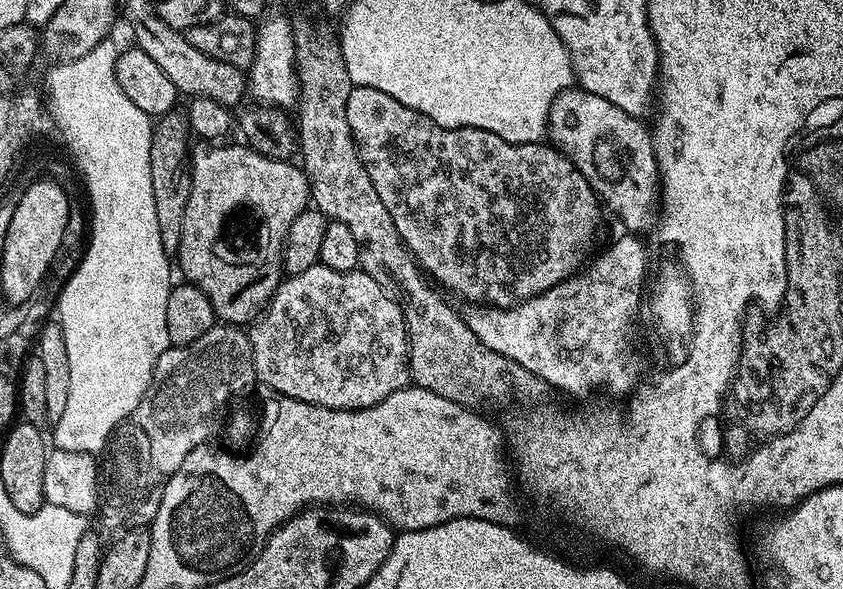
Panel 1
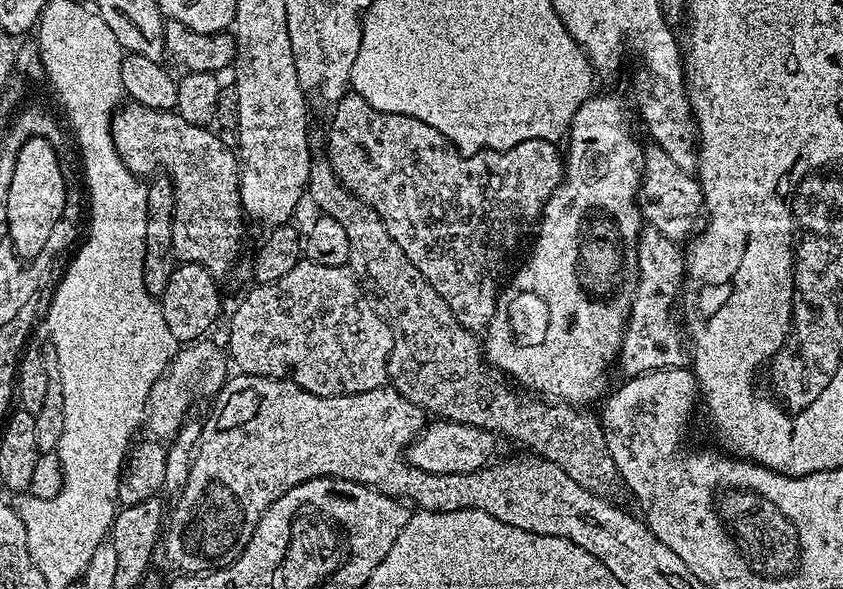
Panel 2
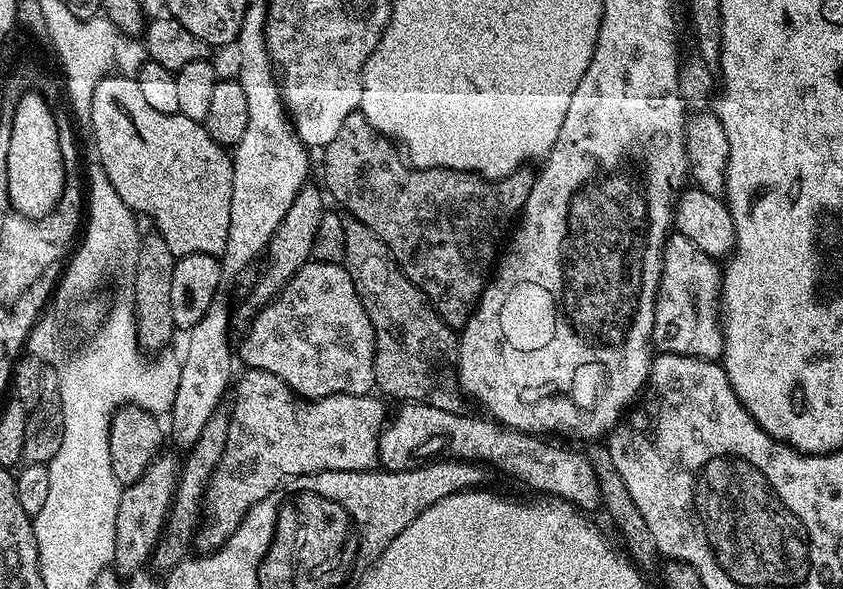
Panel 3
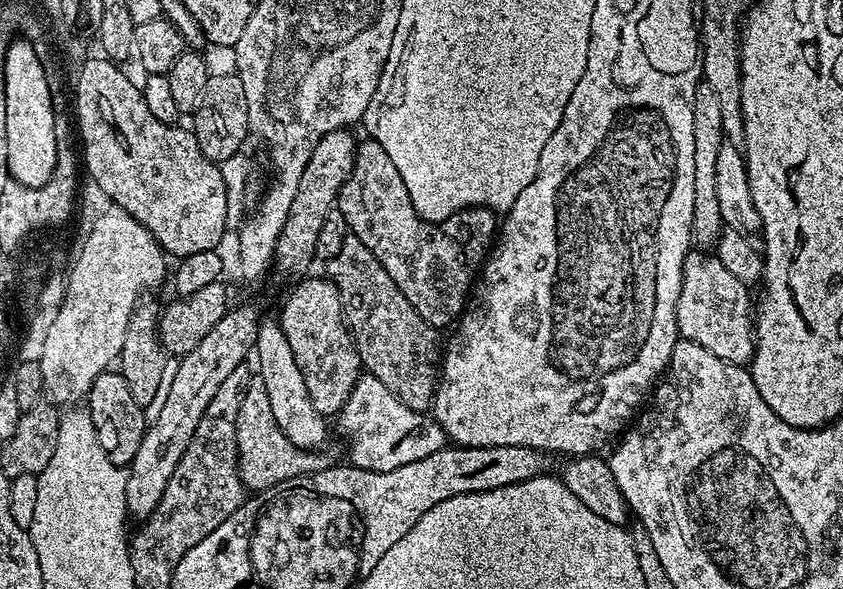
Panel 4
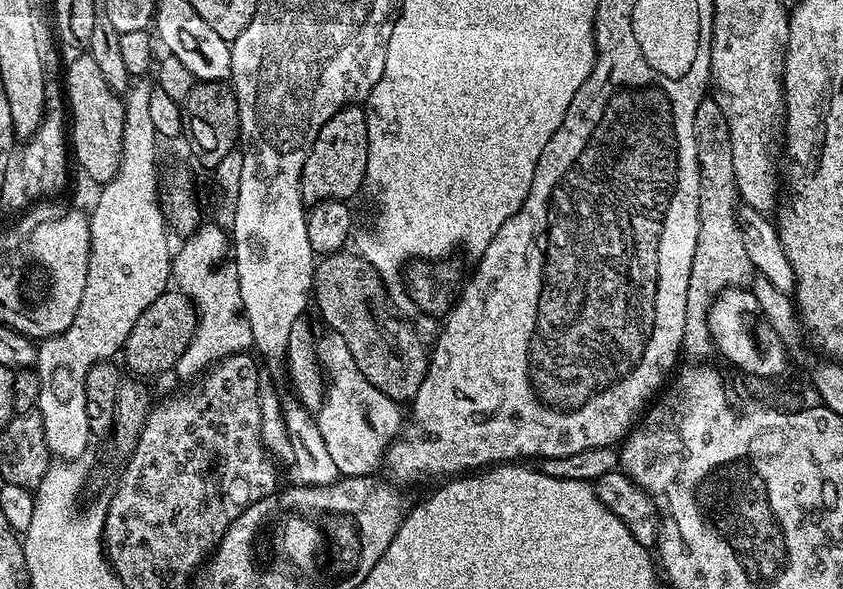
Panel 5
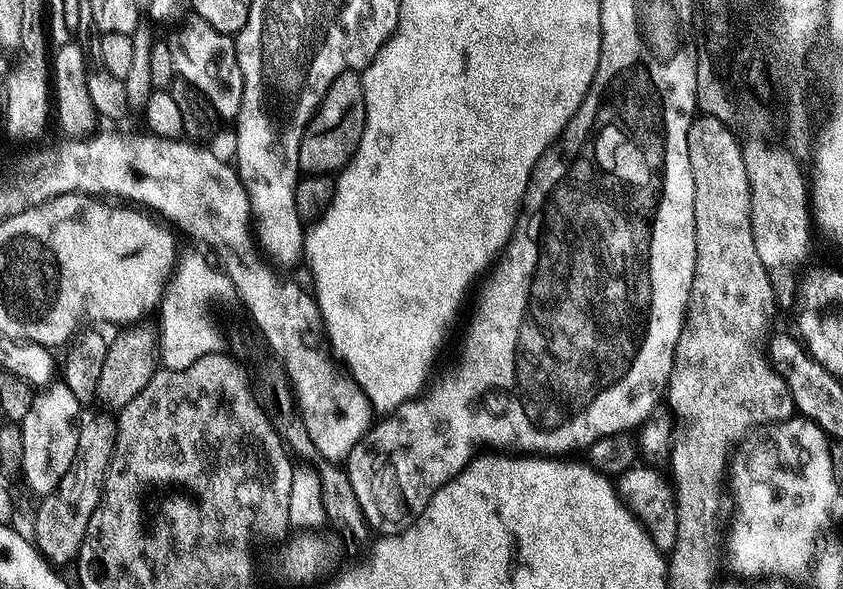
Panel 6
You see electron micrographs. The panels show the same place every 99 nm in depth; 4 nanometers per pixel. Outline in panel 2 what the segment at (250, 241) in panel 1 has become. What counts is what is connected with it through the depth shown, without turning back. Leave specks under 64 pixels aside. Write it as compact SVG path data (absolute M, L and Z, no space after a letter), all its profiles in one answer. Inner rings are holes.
M131 102L112 117L114 146L132 175L147 177L157 171L156 164L161 164L172 179L173 256L177 261L202 266L211 276L223 278L240 256L246 216L240 205L241 169L237 153L231 147L228 149L212 130L189 124L175 110L159 112Z

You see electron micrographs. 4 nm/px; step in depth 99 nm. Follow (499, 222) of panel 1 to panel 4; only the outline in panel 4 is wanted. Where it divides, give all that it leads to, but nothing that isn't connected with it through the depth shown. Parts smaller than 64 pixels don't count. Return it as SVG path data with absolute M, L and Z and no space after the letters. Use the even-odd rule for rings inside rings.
M371 138L361 139L357 143L352 169L340 188L336 207L340 209L342 218L346 218L349 233L359 238L362 246L366 246L366 250L370 250L370 254L374 254L374 258L382 262L386 274L394 278L394 286L398 286L398 290L406 294L410 306L414 306L414 310L422 314L428 325L443 330L459 321L469 303L468 291L475 280L477 283L498 235L498 216L493 209L461 208L440 224L429 224L428 221L421 220L410 202L410 194L406 190L406 184L402 182L402 174L398 174L394 162L390 162L390 154L386 154L379 142Z

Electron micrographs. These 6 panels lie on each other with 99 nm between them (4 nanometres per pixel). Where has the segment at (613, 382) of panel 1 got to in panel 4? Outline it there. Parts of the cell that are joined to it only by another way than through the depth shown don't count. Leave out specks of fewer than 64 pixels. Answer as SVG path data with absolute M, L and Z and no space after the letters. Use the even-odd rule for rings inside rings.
M700 250L689 251L684 260L682 270L682 290L678 294L678 306L676 307L676 330L679 339L689 340L695 344L701 344L710 354L718 354L731 364L747 365L752 358L754 347L754 300L748 297L749 285L738 282L726 266L714 254L705 254Z

